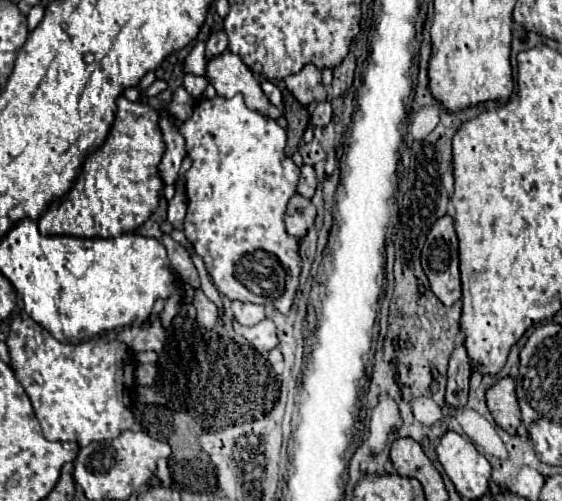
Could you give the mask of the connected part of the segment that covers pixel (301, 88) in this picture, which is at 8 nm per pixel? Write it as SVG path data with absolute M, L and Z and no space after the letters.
M306 64L298 74L292 74L284 78L288 90L294 94L294 98L302 104L308 106L314 102L314 88L320 84L320 70L312 64Z

